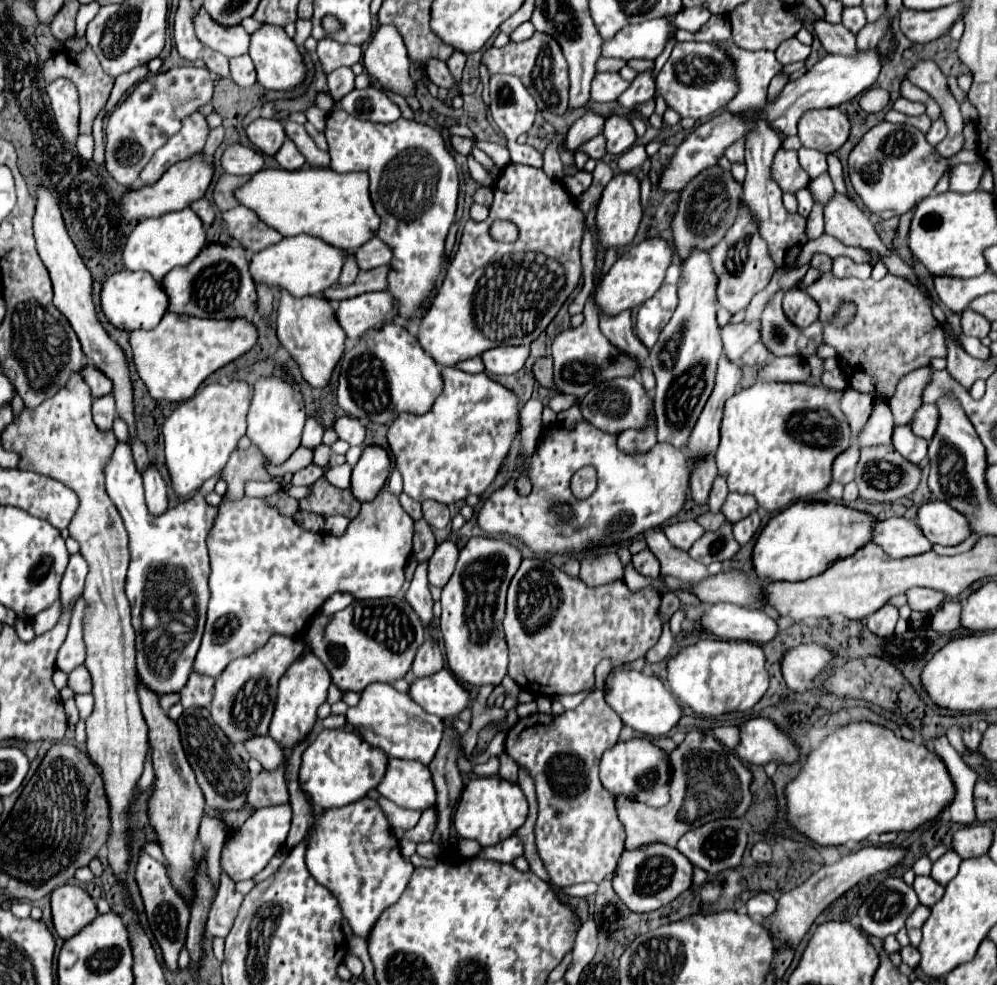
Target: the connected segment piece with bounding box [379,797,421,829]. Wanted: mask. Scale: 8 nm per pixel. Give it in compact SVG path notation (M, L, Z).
M381 797L381 799L379 799L379 805L383 807L383 813L387 815L387 819L389 819L389 823L391 823L391 827L393 827L393 829L397 829L397 827L411 829L411 827L415 827L415 825L417 825L417 821L419 821L419 817L421 817L421 813L419 813L419 811L401 809L401 807L397 807L395 803L391 803L391 801L389 801L389 799L385 799L385 797Z

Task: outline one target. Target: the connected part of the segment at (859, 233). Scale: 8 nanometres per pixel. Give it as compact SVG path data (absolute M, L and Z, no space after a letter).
M835 193L825 203L825 233L839 239L843 245L867 247L881 255L889 255L871 221L845 195Z

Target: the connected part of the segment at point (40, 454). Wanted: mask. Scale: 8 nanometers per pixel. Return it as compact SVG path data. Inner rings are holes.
M81 373L71 375L65 389L61 389L55 397L41 403L37 409L25 409L21 417L13 419L13 423L1 433L3 447L7 451L17 451L21 455L19 467L25 471L35 471L39 475L47 475L51 479L57 479L65 483L69 489L73 489L79 495L79 509L69 523L69 533L75 541L81 545L81 555L89 563L89 573L85 581L83 601L85 601L85 619L83 619L83 637L87 645L87 659L85 667L91 673L93 679L93 697L95 697L95 709L85 721L87 725L87 753L89 757L101 767L105 791L111 805L111 835L109 835L109 863L113 871L123 879L129 859L127 849L127 833L129 833L129 799L135 787L135 781L141 777L143 763L149 751L147 743L147 725L139 709L139 697L135 691L135 631L131 627L131 609L129 601L125 597L125 575L129 567L129 549L127 549L127 531L123 525L123 519L105 493L105 481L103 481L103 467L107 465L117 441L113 437L113 431L99 431L91 419L91 391L81 379Z

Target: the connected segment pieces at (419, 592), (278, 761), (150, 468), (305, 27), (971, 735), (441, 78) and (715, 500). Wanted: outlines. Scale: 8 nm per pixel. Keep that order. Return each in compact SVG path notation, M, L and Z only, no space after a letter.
M427 563L417 565L413 581L409 585L409 591L407 591L405 599L411 603L411 607L415 607L415 613L425 623L425 627L431 631L431 623L433 623L433 599L431 599L429 583L427 583Z
M267 735L267 737L253 737L245 743L245 749L253 759L257 759L265 771L271 771L275 767L287 765L285 751Z
M147 463L143 469L143 485L145 485L145 501L153 515L161 515L167 509L167 485L155 463Z
M297 19L297 35L295 35L295 45L297 47L303 47L305 39L311 35L311 21L303 21L303 19Z
M967 729L963 731L963 743L969 747L969 749L977 749L979 743L981 743L981 733L977 729Z
M427 59L427 61L425 61L425 71L427 71L429 79L431 79L435 85L445 87L445 89L453 87L453 77L451 77L451 73L449 73L449 69L447 69L445 61Z
M717 477L715 479L715 485L711 489L711 495L709 495L709 511L711 513L721 513L721 507L725 503L729 495L729 489L727 489L727 483L723 477Z

